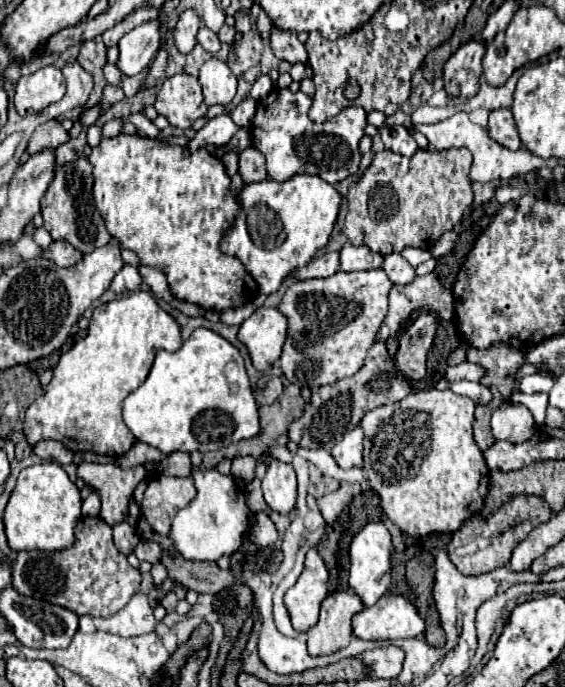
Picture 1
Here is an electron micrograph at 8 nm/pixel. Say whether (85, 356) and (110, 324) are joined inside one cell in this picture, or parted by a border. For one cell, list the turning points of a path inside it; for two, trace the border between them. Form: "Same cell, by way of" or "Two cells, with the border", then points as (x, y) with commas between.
Same cell, by way of (98, 341)

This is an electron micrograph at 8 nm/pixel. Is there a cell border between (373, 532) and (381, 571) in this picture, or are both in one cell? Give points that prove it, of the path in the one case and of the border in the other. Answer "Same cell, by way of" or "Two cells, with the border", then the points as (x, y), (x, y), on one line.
Same cell, by way of (378, 552)

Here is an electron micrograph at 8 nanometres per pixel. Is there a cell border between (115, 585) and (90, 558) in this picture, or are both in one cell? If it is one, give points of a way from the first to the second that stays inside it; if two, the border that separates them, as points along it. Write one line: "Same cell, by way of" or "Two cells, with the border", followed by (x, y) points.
Same cell, by way of (101, 574)

